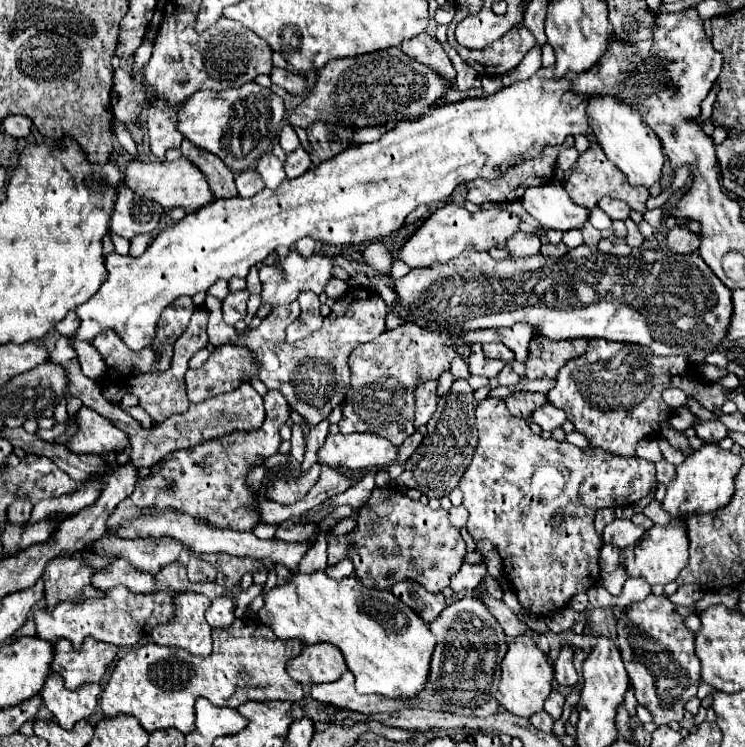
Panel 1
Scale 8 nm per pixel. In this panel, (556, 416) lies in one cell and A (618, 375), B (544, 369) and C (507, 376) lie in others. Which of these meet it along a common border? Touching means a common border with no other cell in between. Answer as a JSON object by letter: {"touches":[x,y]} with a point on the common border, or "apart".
{"A":{"touches":[558,408]},"B":"apart","C":"apart"}

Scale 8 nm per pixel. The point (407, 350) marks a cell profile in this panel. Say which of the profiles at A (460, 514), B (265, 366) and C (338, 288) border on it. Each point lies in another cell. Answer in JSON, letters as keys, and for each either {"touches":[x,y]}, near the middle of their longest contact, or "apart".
{"A":"apart","B":{"touches":[349,364]},"C":"apart"}

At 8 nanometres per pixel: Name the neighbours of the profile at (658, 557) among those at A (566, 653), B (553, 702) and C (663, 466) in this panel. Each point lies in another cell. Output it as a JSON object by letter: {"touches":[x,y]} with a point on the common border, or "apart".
{"A":"apart","B":"apart","C":"apart"}

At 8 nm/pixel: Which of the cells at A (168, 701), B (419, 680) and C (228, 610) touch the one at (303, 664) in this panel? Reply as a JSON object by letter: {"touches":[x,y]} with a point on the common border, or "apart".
{"A":{"touches":[290,675]},"B":{"touches":[334,646]},"C":"apart"}

